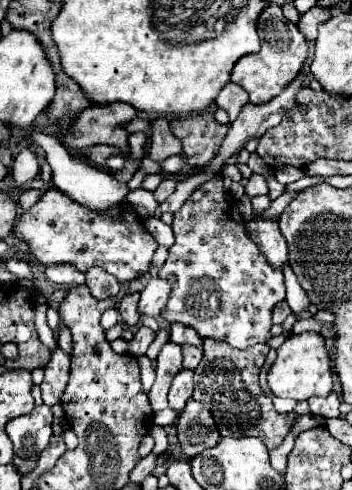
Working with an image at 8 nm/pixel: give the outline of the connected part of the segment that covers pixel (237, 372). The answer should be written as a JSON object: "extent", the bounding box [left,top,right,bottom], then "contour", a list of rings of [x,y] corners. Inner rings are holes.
{"extent":[193,339,295,451],"contour":[[[205,339],[203,349],[205,355],[193,377],[193,399],[211,411],[221,437],[257,437],[267,445],[269,451],[279,447],[295,421],[295,413],[277,413],[273,401],[259,387],[259,371],[269,347],[255,345],[251,349],[239,351],[223,341]]]}

